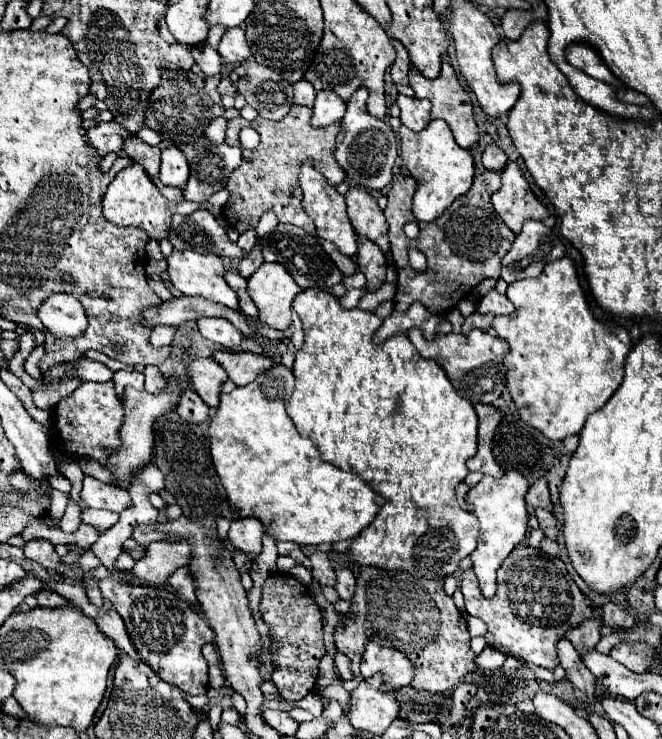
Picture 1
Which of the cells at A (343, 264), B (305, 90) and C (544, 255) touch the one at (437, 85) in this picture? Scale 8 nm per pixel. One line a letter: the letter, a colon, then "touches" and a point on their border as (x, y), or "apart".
A: apart
B: apart
C: apart

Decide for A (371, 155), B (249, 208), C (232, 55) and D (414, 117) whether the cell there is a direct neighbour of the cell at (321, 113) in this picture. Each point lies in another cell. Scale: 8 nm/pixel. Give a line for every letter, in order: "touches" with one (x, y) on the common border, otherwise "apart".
A: touches (344, 112)
B: touches (322, 126)
C: apart
D: apart

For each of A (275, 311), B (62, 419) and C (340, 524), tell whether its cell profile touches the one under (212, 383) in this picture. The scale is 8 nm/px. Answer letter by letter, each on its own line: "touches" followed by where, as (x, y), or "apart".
A: apart
B: apart
C: touches (218, 402)

